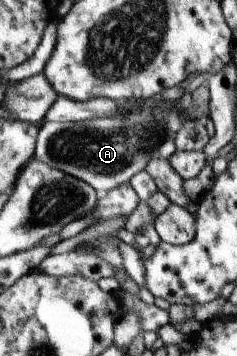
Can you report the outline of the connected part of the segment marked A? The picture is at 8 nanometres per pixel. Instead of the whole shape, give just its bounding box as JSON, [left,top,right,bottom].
[33,97,190,199]

